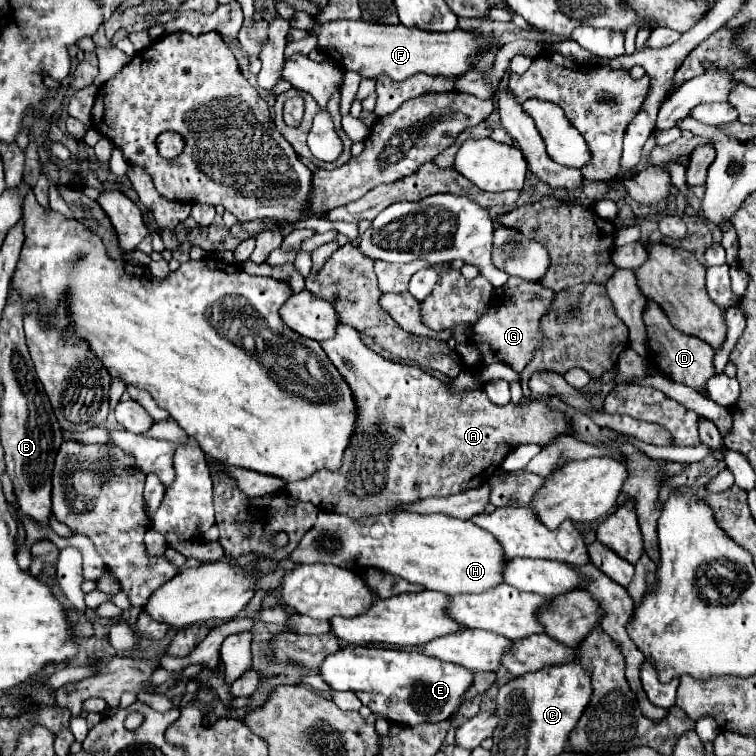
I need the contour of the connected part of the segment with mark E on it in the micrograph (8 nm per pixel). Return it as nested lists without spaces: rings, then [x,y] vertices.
[[[347,646],[325,658],[321,676],[333,690],[367,692],[367,706],[371,712],[385,714],[401,726],[453,718],[463,704],[463,694],[473,684],[473,670],[427,656],[417,648],[385,650]]]

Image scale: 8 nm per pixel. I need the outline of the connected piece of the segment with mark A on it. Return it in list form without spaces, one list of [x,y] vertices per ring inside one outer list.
[[[339,324],[337,334],[331,340],[321,342],[321,348],[355,392],[359,426],[355,428],[355,436],[351,438],[339,472],[323,470],[315,472],[315,476],[309,476],[307,480],[299,480],[297,484],[287,484],[291,496],[307,500],[319,510],[359,518],[367,514],[387,512],[397,504],[417,502],[427,496],[459,494],[485,484],[485,480],[489,480],[499,470],[509,450],[515,450],[521,444],[545,446],[557,436],[573,434],[573,428],[565,420],[565,414],[561,410],[549,408],[539,400],[529,400],[519,406],[513,402],[507,406],[497,406],[481,388],[469,390],[461,398],[451,396],[445,380],[421,370],[419,366],[391,362],[379,356],[361,340],[359,332],[353,326]]]

